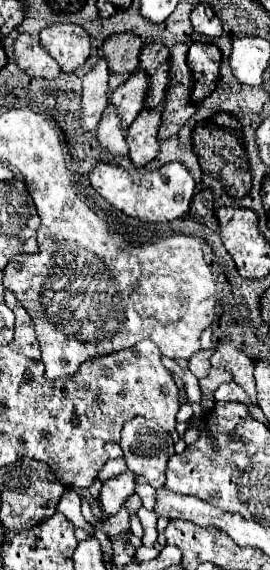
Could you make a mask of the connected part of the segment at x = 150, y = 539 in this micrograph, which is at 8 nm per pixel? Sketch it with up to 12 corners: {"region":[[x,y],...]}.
{"region":[[139,508],[137,516],[143,524],[143,546],[157,542],[155,510]]}

